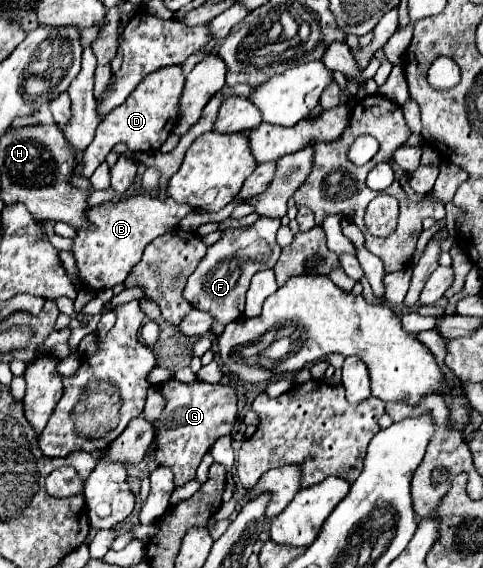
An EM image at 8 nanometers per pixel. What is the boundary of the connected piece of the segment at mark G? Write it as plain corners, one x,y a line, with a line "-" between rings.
168,380
160,384
160,392
166,400
158,420
148,420
156,432
156,462
166,466
174,474
174,486
182,486
196,476
196,468
210,446
232,432
238,420
238,398
230,384
208,384
208,382
178,382

